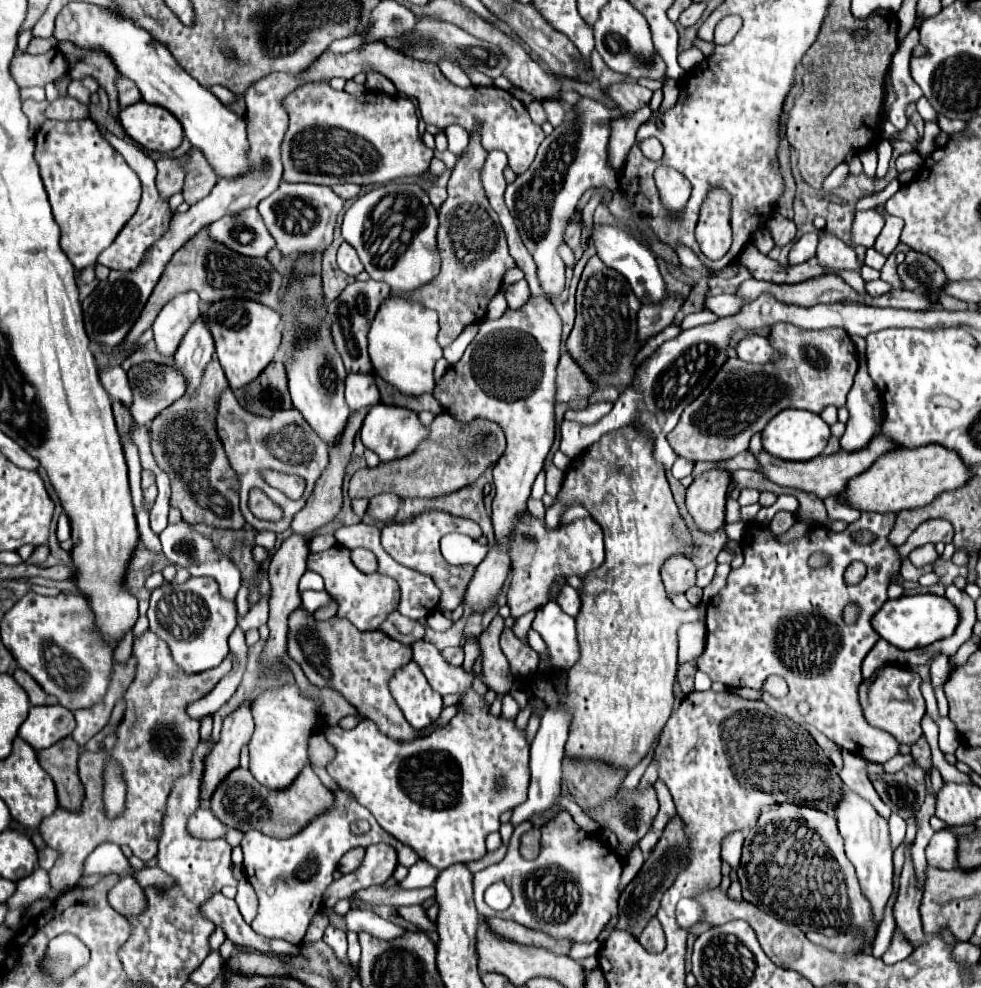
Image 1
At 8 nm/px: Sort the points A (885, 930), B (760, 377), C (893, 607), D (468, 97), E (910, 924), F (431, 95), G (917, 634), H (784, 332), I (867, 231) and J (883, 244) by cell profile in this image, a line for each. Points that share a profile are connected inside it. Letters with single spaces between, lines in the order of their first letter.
A
B H
C G
D F
E
I
J

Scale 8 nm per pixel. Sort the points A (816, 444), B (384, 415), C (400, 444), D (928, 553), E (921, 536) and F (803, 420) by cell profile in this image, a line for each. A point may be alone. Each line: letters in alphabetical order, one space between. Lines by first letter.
A F
B C
D
E

